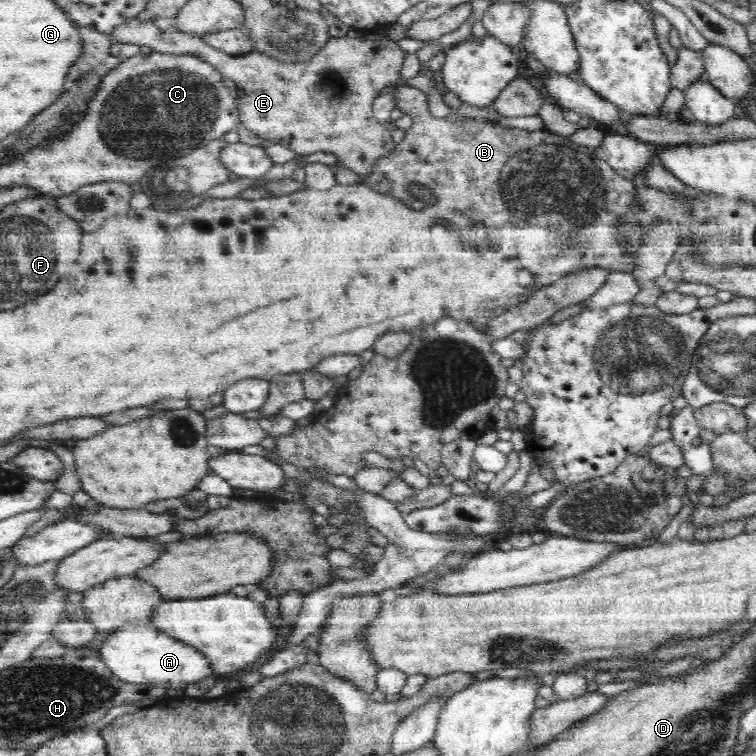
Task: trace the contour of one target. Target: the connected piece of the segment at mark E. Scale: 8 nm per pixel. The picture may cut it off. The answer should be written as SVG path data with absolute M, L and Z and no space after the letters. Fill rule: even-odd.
M137 16L126 20L122 26L112 30L112 36L121 43L148 46L162 54L186 54L198 57L212 65L223 77L226 77L239 94L237 114L239 122L244 124L262 140L274 140L301 155L318 151L335 154L340 162L353 170L360 179L364 178L375 162L383 155L389 155L397 145L392 138L390 124L380 122L373 117L372 107L376 97L388 84L395 84L401 77L400 69L406 53L398 43L388 36L378 40L362 37L331 37L328 44L312 60L299 64L297 62L278 62L265 54L251 50L245 55L232 55L210 46L201 37L176 32L174 28L161 31L153 22L142 22Z

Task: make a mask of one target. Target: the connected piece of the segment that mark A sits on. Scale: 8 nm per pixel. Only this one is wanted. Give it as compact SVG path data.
M127 626L107 633L98 651L114 676L126 683L185 689L202 678L216 676L202 653L154 627Z

